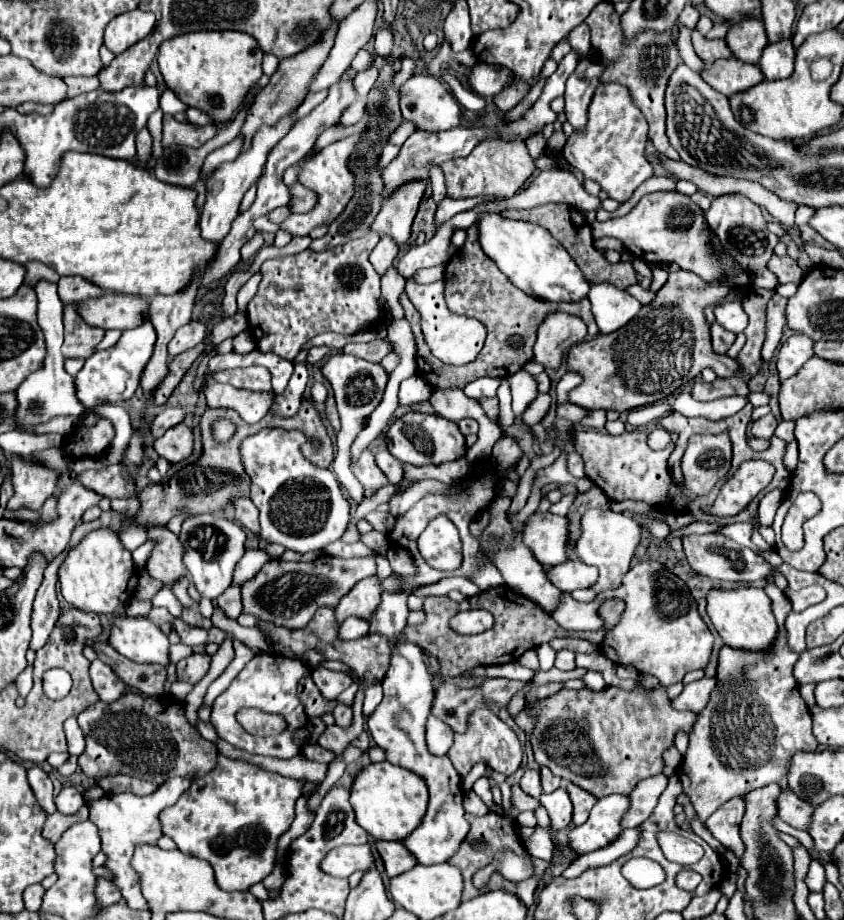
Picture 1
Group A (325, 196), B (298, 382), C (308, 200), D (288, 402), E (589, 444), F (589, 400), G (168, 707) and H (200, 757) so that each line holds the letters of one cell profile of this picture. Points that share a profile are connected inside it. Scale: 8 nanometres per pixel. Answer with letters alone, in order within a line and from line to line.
A
B D
C
E
F
G H

